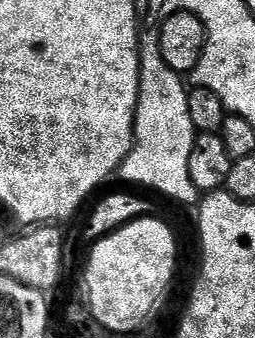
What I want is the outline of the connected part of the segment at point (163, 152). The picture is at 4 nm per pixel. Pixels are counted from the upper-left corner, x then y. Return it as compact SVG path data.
M144 36L141 41L141 70L139 76L139 107L135 113L135 143L133 151L128 152L125 168L121 177L131 185L144 185L147 189L155 188L157 192L180 201L183 205L194 206L201 194L191 177L191 166L197 152L197 134L189 115L188 86L183 86L184 78L172 71L165 63L163 53L159 50L158 36Z

